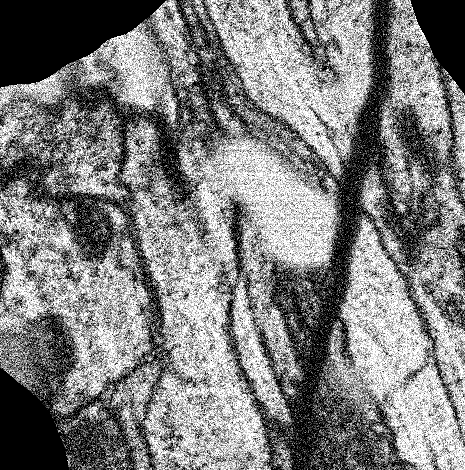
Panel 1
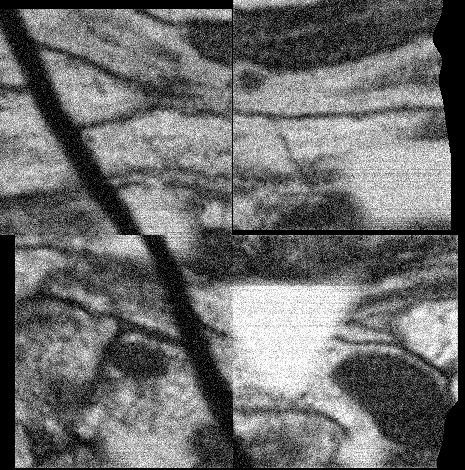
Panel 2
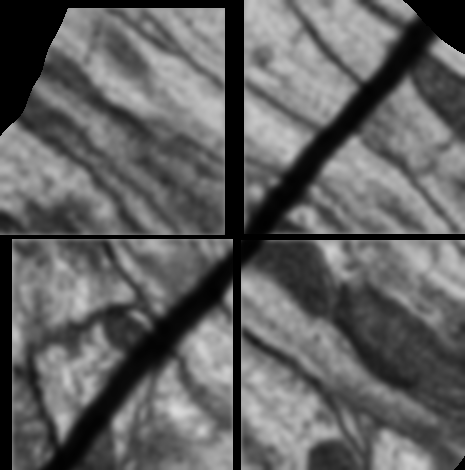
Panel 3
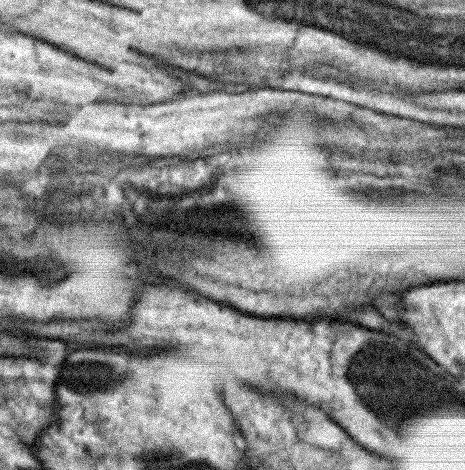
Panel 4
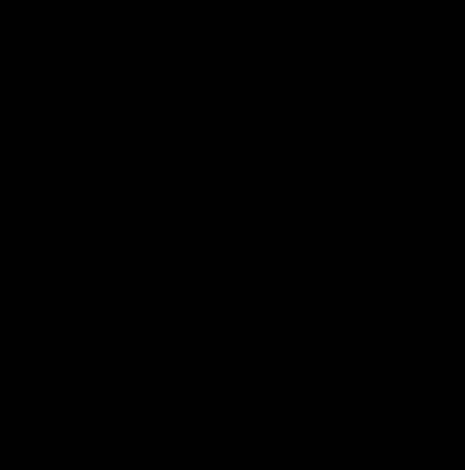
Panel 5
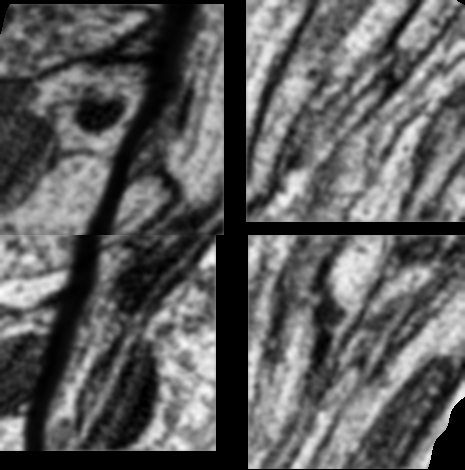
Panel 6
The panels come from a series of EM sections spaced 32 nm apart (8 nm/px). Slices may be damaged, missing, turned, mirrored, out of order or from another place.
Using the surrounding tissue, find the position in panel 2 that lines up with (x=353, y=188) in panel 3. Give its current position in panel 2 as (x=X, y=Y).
(x=196, y=153)

